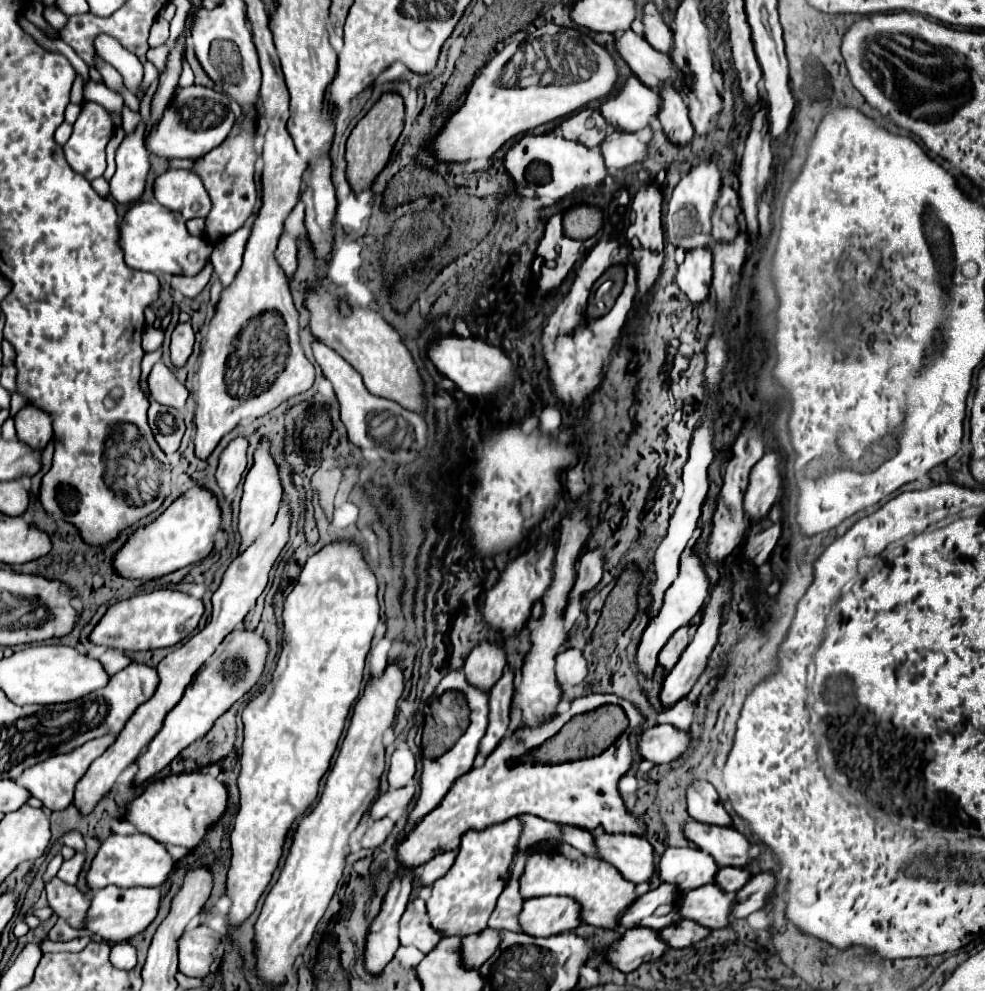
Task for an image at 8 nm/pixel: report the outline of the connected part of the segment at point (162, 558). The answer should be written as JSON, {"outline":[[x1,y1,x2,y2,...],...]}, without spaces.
{"outline":[[205,487,185,491,171,507,147,527,139,527,113,557,113,567,129,579,155,579,187,565,203,561,213,551,213,537,221,531,221,507,217,497]]}

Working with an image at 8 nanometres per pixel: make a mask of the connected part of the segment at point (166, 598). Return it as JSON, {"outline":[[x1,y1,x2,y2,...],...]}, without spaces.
{"outline":[[169,587,157,589,111,605,103,619,97,623,97,627,93,629,91,641,121,651,149,651,159,647,173,647,197,627,203,613,205,605,201,599,195,599,183,591]]}

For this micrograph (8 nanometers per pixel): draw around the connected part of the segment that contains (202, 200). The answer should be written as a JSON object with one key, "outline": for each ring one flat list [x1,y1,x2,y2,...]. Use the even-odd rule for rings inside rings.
{"outline":[[169,169,157,177,155,199,169,211,181,213,185,219,207,217,213,205,201,177,189,169]]}

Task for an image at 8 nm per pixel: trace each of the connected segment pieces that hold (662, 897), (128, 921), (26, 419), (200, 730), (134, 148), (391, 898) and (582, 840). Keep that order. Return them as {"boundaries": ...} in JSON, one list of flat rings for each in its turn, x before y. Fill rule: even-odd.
{"boundaries":[[[663,883,657,889,639,897,621,917,619,931,627,931,631,927,651,927,661,931,677,921,677,899,679,889]],[[105,887,99,889,93,899,91,899,91,909,85,921,85,927,95,933,101,935,105,941,127,941,131,937,135,937,137,933,143,933,157,917,159,913,159,905,161,905,161,889,153,889,153,887,129,887,129,889,121,889,121,887]],[[29,403,15,415,15,429,21,441,33,449,43,449,53,437,53,417]],[[249,629,231,631,217,647,217,651,197,671,193,683,187,685,183,699,167,713,163,729,147,745,145,753,137,757,135,761,137,773,133,777,133,787,143,785,163,767,167,767,179,755,181,749,191,745,197,737,203,737,235,701,239,701,245,693,249,693,251,687,261,679,267,655,269,655,269,643,261,633]],[[141,123,137,131,125,137,121,147,117,149,115,157,117,171,109,183,113,199,121,205,131,205,133,201,141,201,145,193,145,181,151,163,143,141,143,129,145,125]],[[413,871,397,877,391,883,391,889,381,905,381,913,377,915,377,919,369,929,367,947,365,947,365,967,369,967,371,973,379,973,399,949,397,923,405,911,405,903,409,901,411,879,413,879]],[[563,827,563,841,573,845,575,849,581,849,583,855,601,859,601,855,597,855,597,843,593,843,593,833,579,829,579,827]]]}

